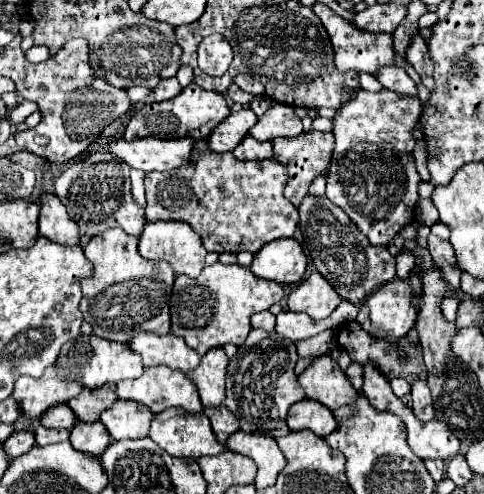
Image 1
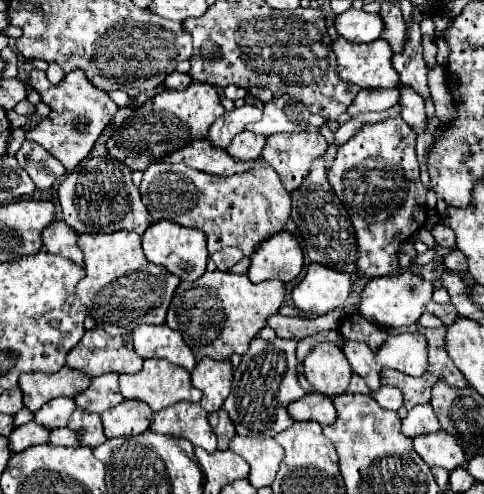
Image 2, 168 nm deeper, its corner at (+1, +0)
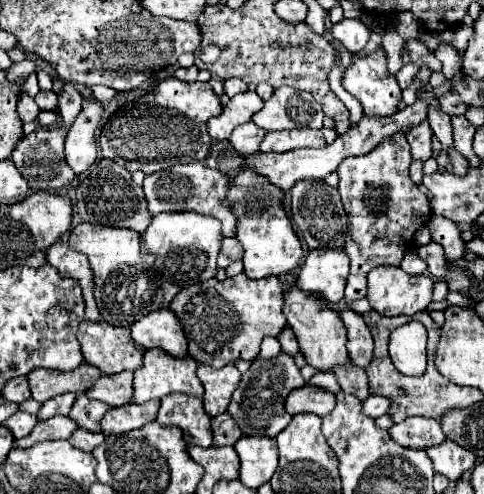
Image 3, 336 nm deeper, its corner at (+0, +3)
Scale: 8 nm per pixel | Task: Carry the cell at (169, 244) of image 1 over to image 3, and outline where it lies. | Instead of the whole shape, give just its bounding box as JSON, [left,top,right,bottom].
[141,212,221,288]

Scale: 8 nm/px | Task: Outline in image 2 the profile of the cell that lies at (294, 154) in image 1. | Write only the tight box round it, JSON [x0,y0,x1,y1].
[262,131,328,193]

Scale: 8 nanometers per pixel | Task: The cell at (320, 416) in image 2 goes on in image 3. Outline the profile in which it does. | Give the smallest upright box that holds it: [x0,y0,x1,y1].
[285,384,335,416]

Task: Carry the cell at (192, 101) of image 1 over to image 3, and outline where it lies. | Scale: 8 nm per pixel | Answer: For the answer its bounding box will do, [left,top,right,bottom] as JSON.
[99,78,221,174]

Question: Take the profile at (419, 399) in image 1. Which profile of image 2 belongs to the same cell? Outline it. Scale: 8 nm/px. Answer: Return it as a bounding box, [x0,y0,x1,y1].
[402,403,440,437]

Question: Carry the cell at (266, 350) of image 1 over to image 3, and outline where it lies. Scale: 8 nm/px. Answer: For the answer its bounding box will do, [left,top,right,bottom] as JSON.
[227,352,305,438]

